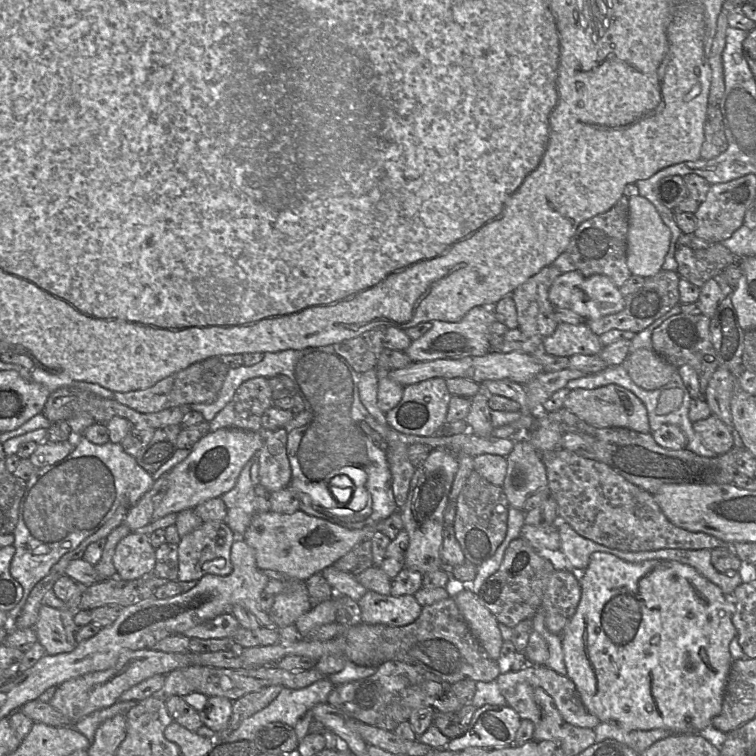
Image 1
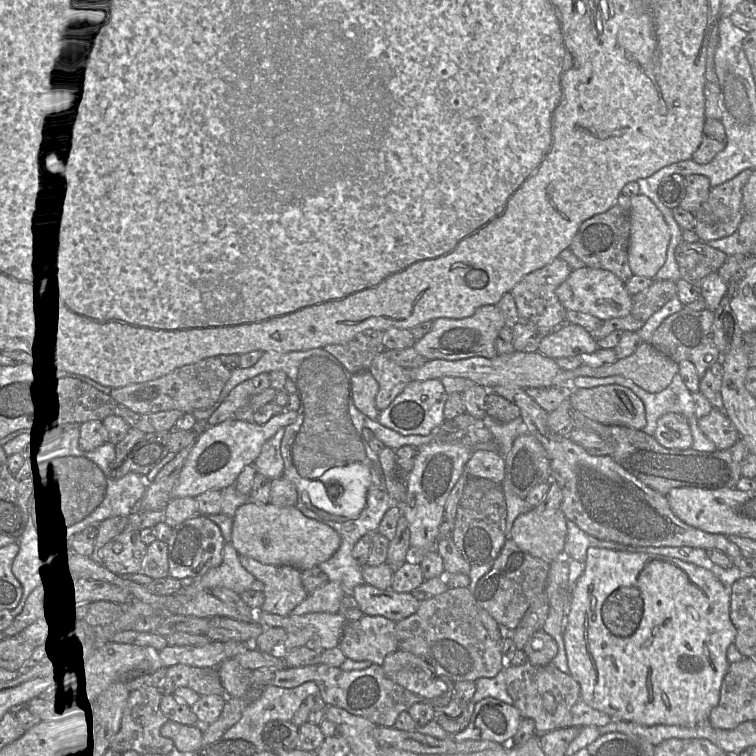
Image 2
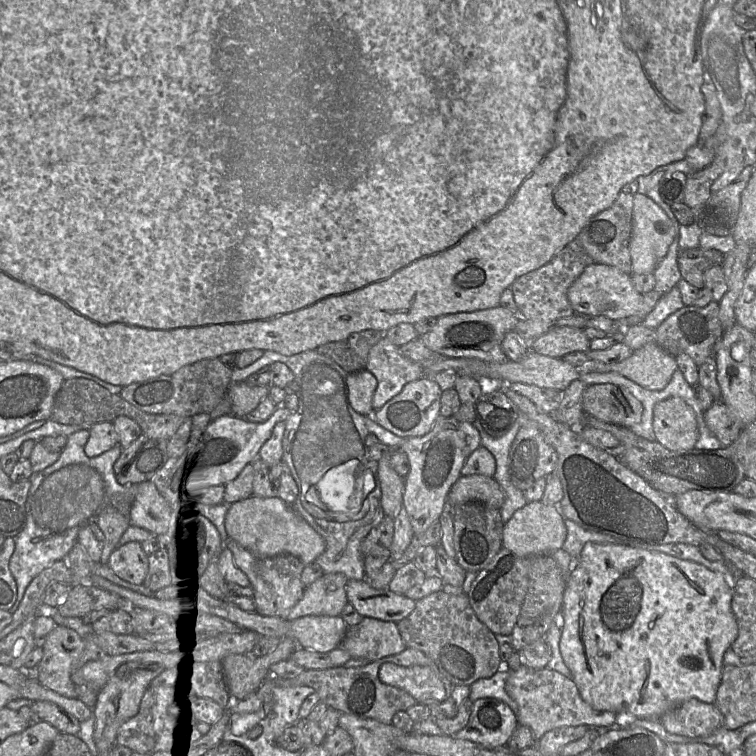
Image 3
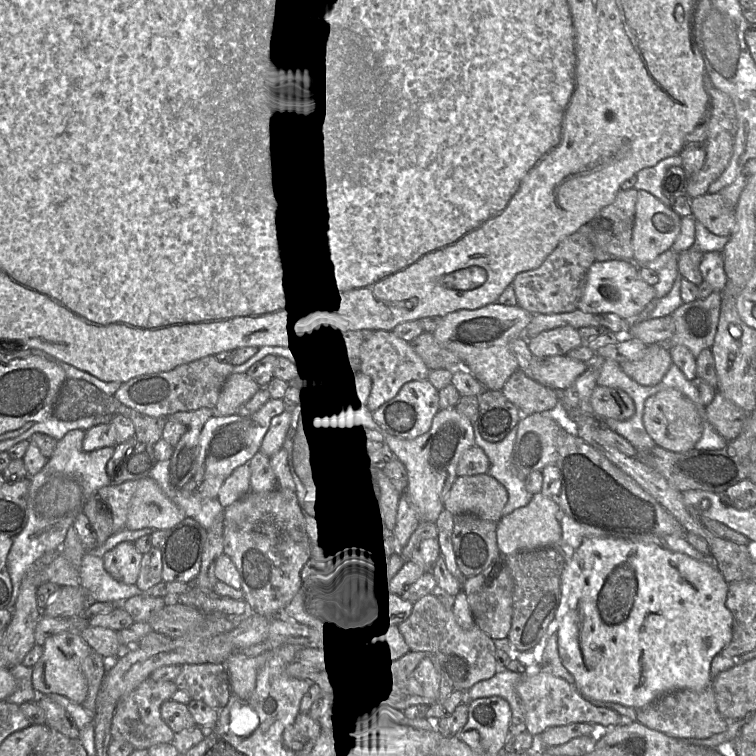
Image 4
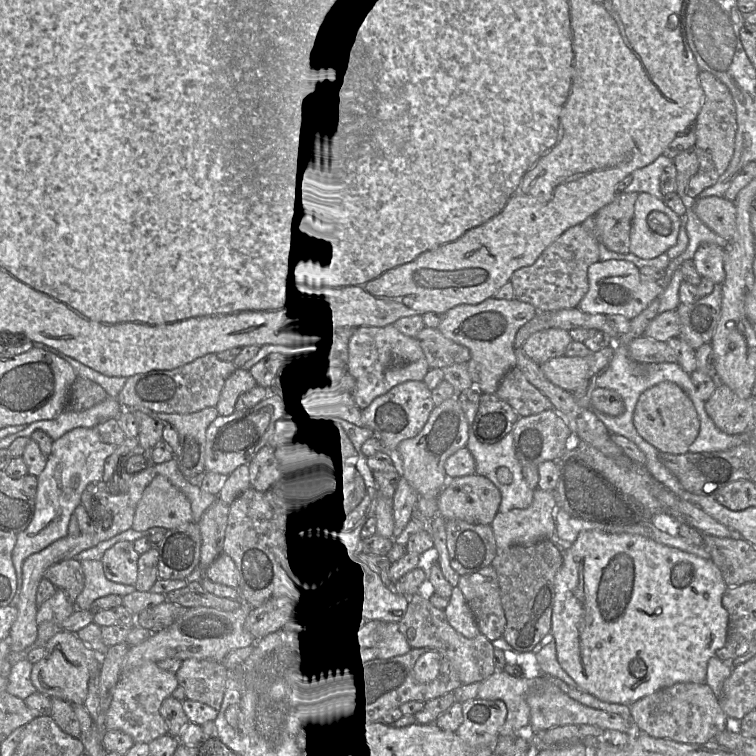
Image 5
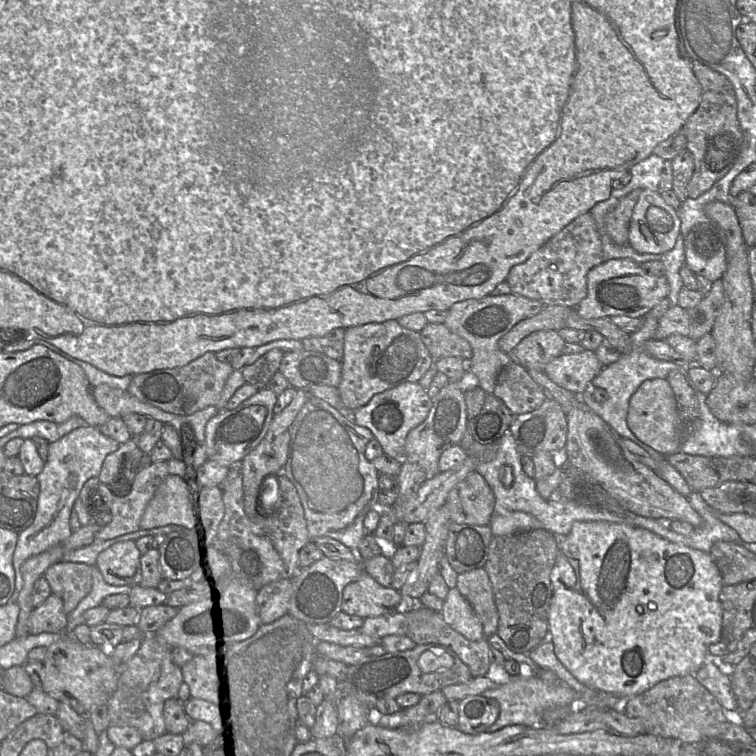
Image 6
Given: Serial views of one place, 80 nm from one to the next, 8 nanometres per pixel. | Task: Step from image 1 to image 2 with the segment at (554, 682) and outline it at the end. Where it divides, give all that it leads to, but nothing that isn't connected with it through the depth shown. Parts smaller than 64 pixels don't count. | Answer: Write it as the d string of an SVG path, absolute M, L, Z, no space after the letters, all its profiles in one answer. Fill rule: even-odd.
M531 663L519 667L506 666L503 670L506 688L513 700L513 706L519 711L522 718L534 721L535 736L541 737L548 732L570 728L570 727L602 727L613 719L600 711L588 706L581 695L579 684L569 675L561 672L551 664L546 666L535 666ZM545 693L553 695L556 703L554 713L549 713L543 707L542 696Z

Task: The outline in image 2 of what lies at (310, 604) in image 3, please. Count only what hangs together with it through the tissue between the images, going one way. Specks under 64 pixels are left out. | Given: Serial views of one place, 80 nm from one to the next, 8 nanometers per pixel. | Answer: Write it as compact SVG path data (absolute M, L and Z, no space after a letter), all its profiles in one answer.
M328 581L317 588L296 606L289 615L300 616L309 613L337 614L345 596L342 586L335 581Z

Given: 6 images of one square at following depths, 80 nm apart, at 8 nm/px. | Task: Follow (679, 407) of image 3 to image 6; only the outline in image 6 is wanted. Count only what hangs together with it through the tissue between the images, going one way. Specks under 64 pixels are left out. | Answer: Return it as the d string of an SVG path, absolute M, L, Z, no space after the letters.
M666 379L644 381L629 401L627 425L633 434L663 456L680 452L682 443L678 431L678 411L673 390Z

